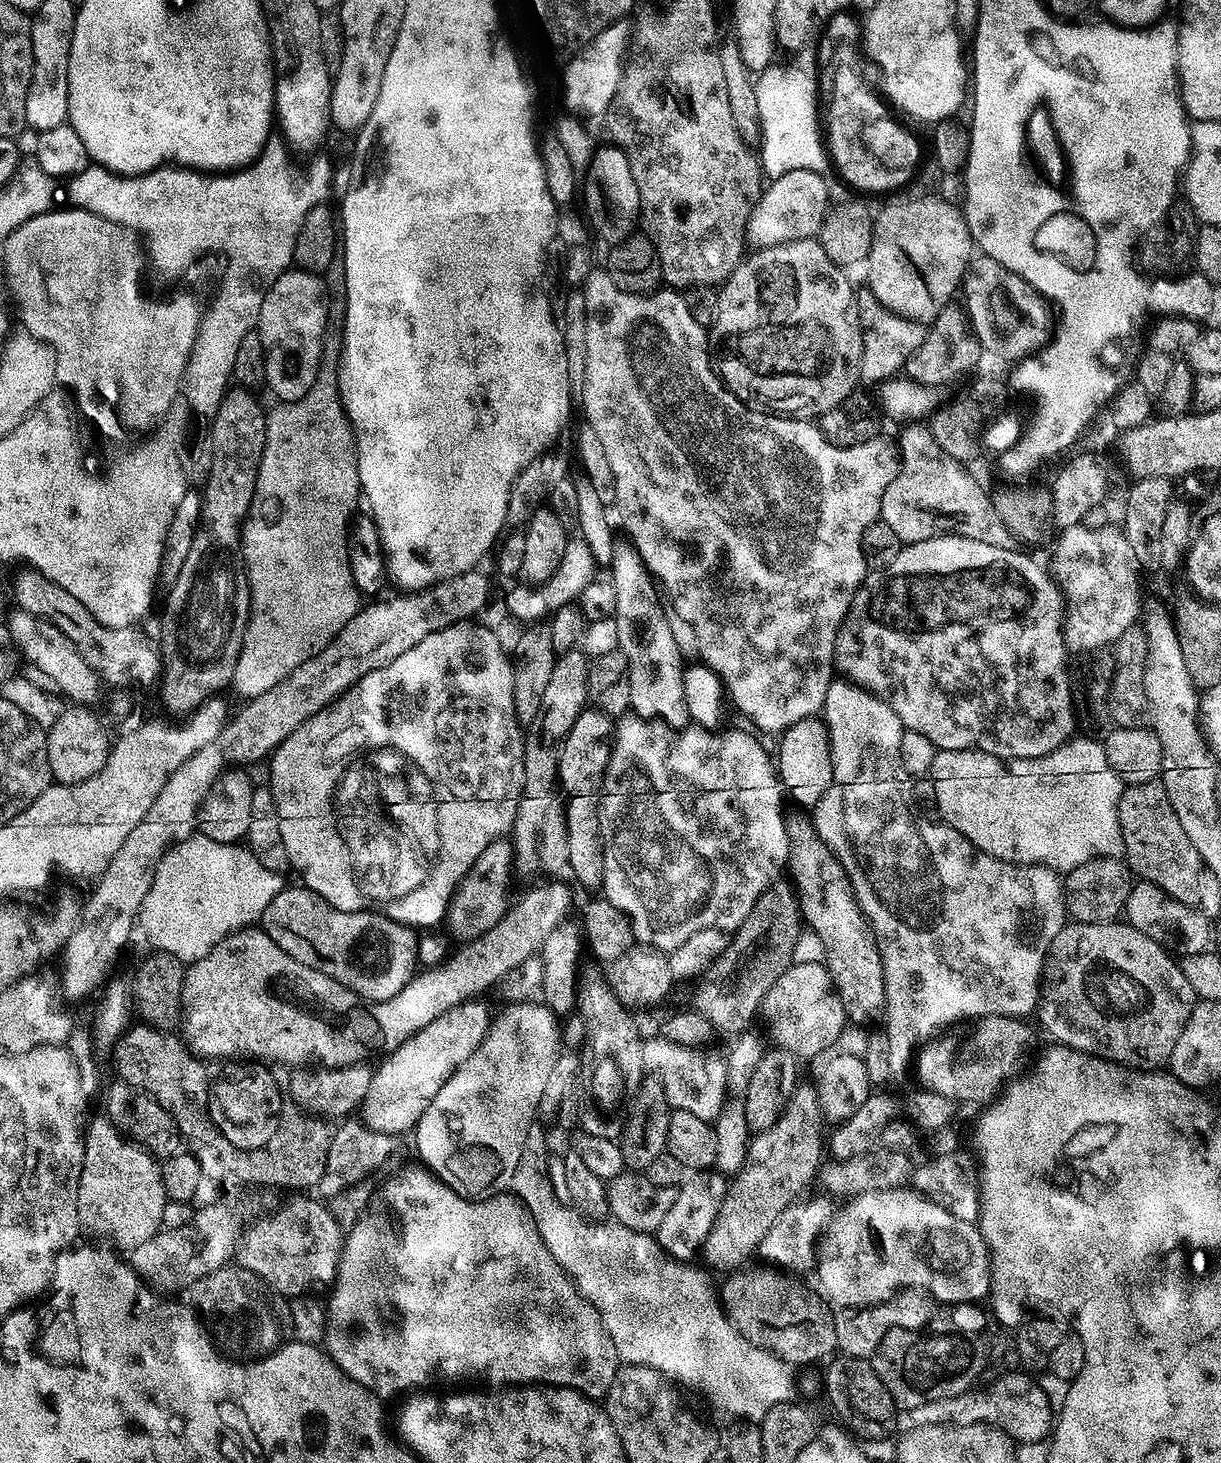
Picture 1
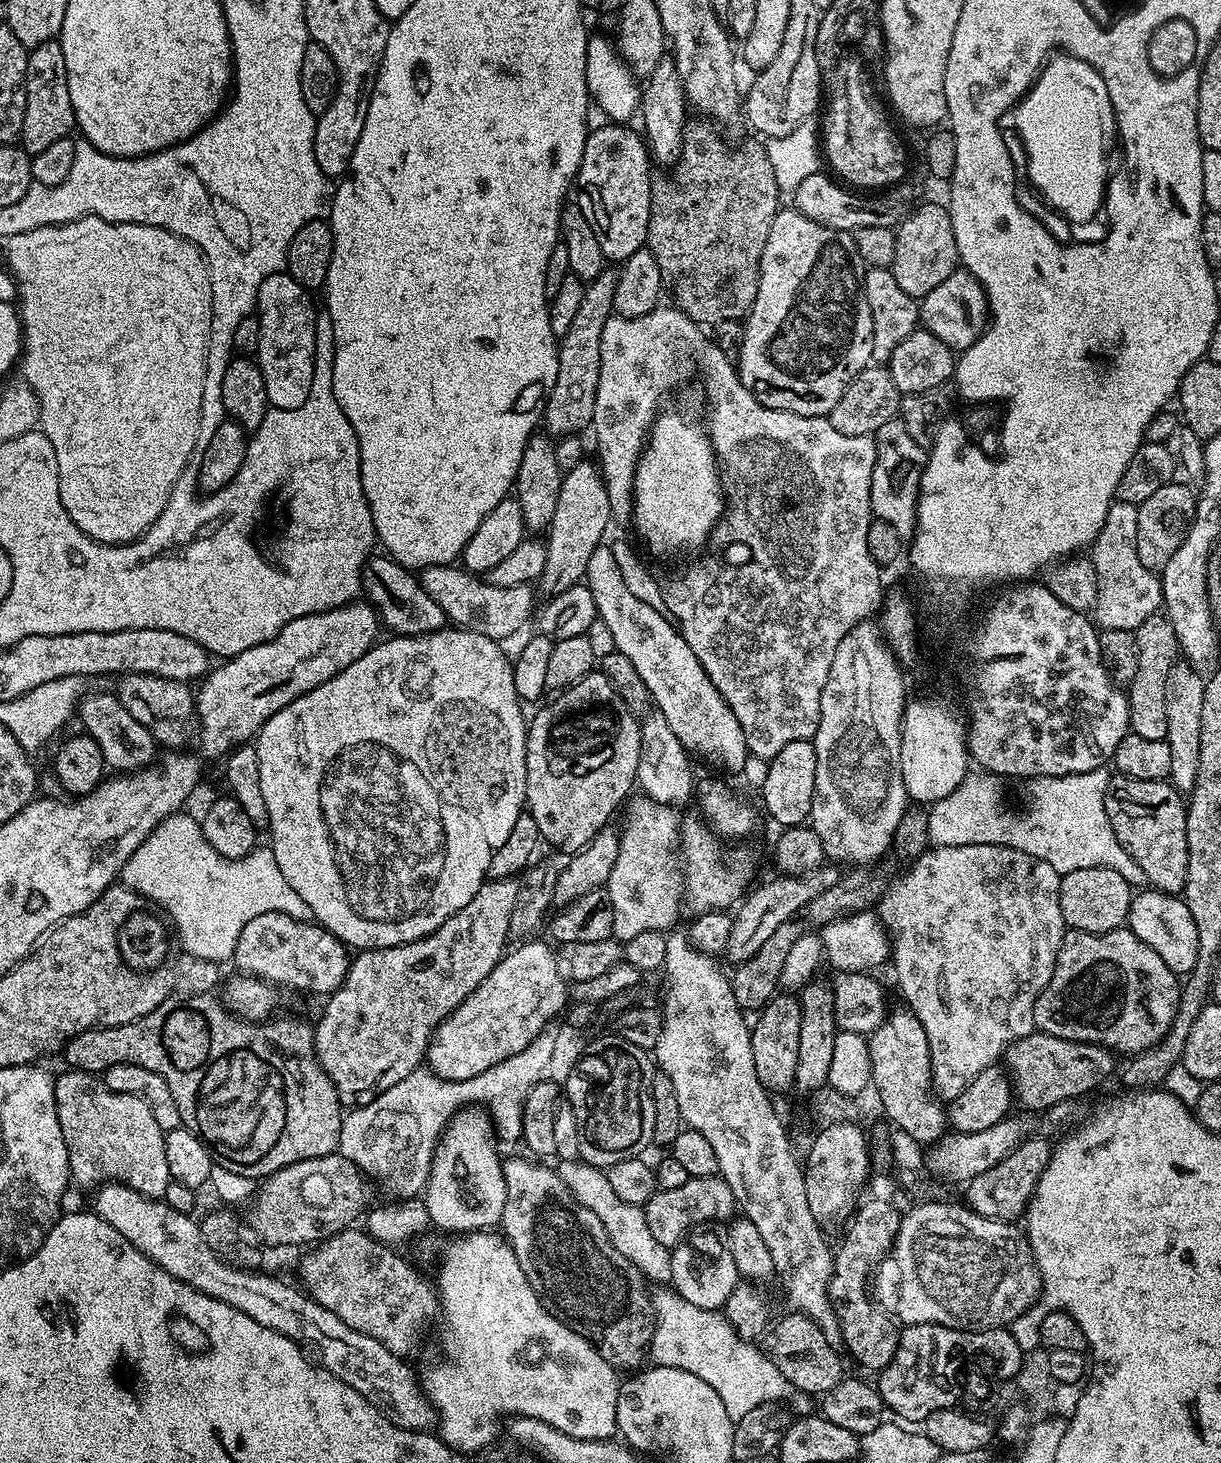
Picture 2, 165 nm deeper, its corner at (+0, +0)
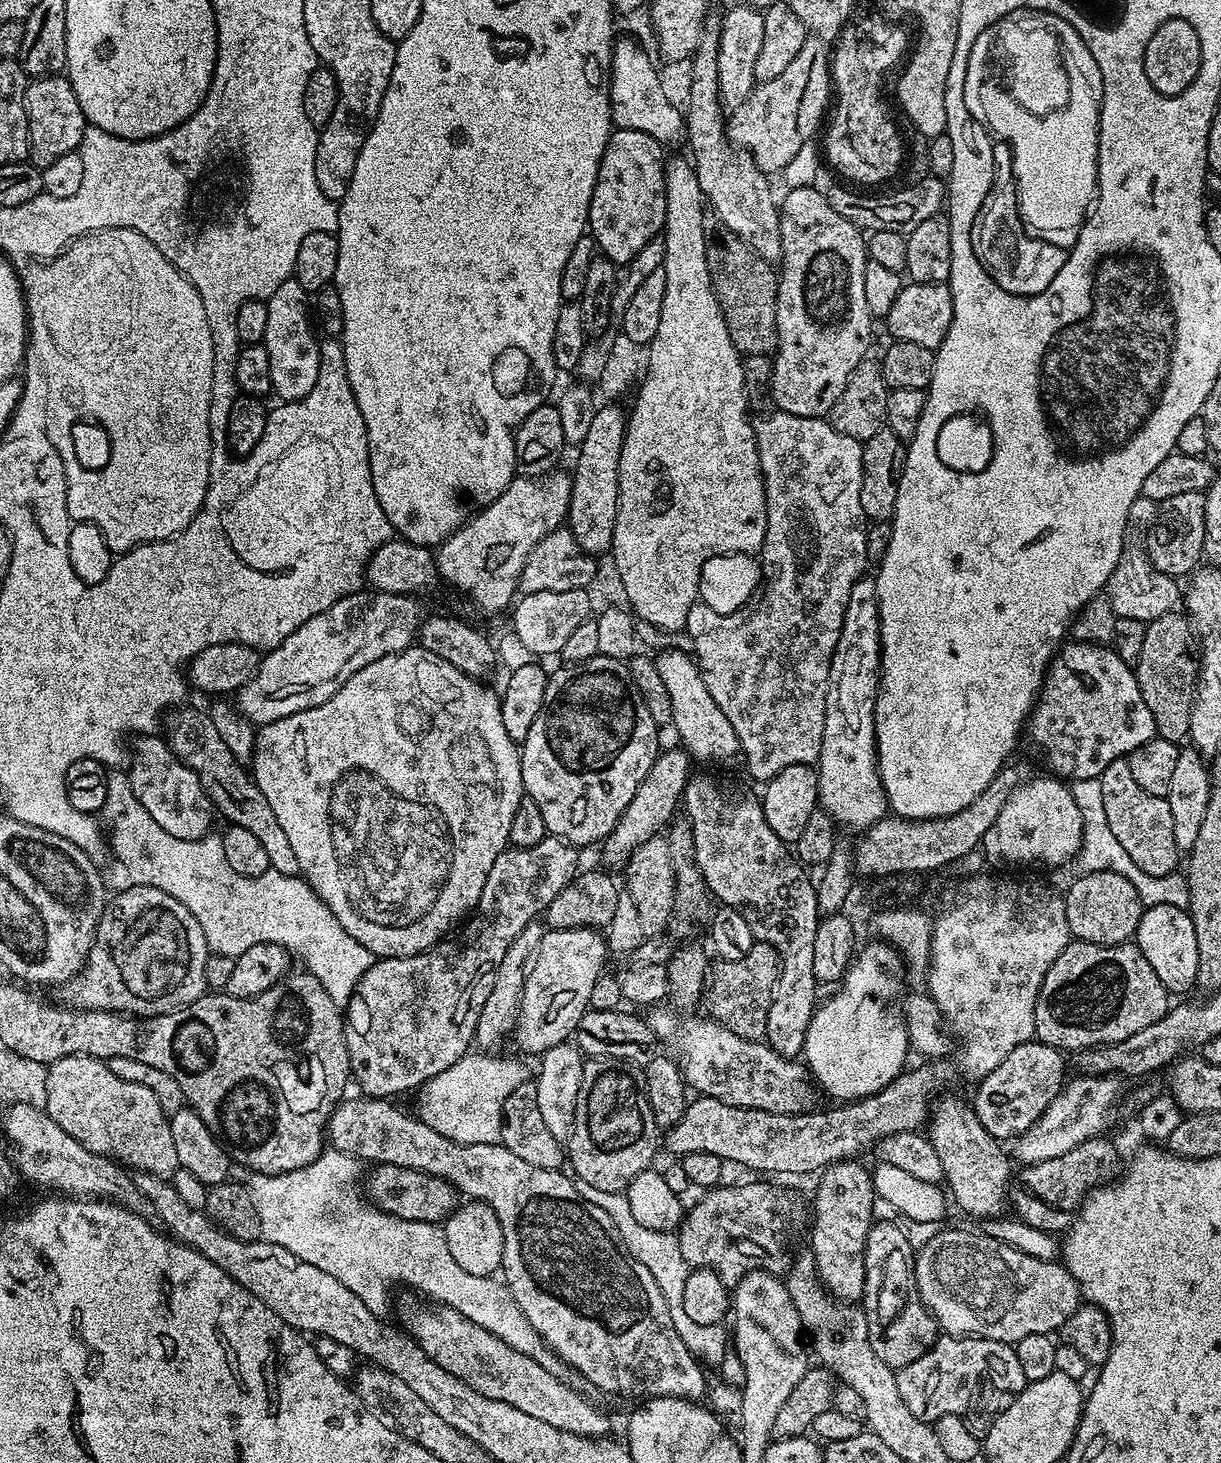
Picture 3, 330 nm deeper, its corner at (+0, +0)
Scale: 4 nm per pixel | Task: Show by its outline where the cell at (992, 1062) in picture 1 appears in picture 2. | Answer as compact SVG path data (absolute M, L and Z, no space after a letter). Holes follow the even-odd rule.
M1034 1030L1005 1049L1002 1064L1014 1089L1014 1100L1029 1113L1043 1113L1058 1102L1079 1101L1080 1096L1092 1092L1115 1066L1117 1057L1100 1044L1087 1044L1081 1040L1067 1040Z

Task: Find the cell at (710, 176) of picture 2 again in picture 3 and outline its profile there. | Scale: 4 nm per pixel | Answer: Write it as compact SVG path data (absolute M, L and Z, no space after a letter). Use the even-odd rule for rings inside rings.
M728 238L725 244L713 243L708 249L710 278L720 303L726 326L736 351L749 356L768 356L778 347L776 338L776 286L778 272L741 240Z

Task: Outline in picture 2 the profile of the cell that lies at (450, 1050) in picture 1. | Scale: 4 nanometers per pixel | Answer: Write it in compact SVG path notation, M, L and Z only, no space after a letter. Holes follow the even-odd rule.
M540 938L529 939L524 942L529 944L501 956L474 994L464 999L436 1027L426 1057L427 1067L433 1075L446 1080L472 1079L525 1050L560 1011L560 1015L565 1011L570 1000L569 981L558 970L553 945L536 939Z

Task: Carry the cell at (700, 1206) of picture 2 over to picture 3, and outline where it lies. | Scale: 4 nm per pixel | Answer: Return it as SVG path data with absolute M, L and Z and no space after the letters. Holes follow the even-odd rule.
M725 1183L723 1186L717 1186L711 1190L705 1191L704 1196L697 1202L693 1208L687 1209L686 1215L678 1229L678 1239L682 1246L682 1258L686 1258L689 1269L693 1268L712 1268L722 1278L722 1282L729 1286L735 1286L748 1272L763 1270L772 1273L774 1276L783 1277L790 1268L790 1255L784 1249L784 1223L788 1220L788 1215L792 1212L792 1200L780 1188L775 1188L772 1184L744 1184L739 1188L736 1184Z

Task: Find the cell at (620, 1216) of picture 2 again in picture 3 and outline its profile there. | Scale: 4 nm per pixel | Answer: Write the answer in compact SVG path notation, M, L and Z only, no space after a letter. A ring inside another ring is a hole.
M576 1180L576 1188L583 1200L594 1202L594 1206L602 1206L602 1210L606 1210L606 1214L610 1214L610 1219L614 1222L614 1226L624 1242L624 1249L638 1262L642 1262L642 1266L646 1266L650 1270L650 1274L654 1274L654 1278L658 1282L658 1290L662 1290L662 1298L666 1298L666 1306L670 1306L670 1318L674 1318L674 1330L678 1330L678 1338L682 1338L682 1342L686 1342L686 1346L691 1350L693 1356L699 1358L705 1365L718 1366L725 1353L729 1351L730 1336L729 1333L727 1336L723 1332L723 1327L707 1328L694 1322L694 1318L690 1318L690 1314L686 1314L686 1310L682 1306L682 1294L686 1291L686 1278L690 1269L686 1258L682 1258L682 1246L679 1239L671 1232L655 1232L642 1226L642 1222L636 1221L633 1212L630 1211L628 1197L624 1192L597 1190L595 1186L590 1186L590 1182L581 1180Z

